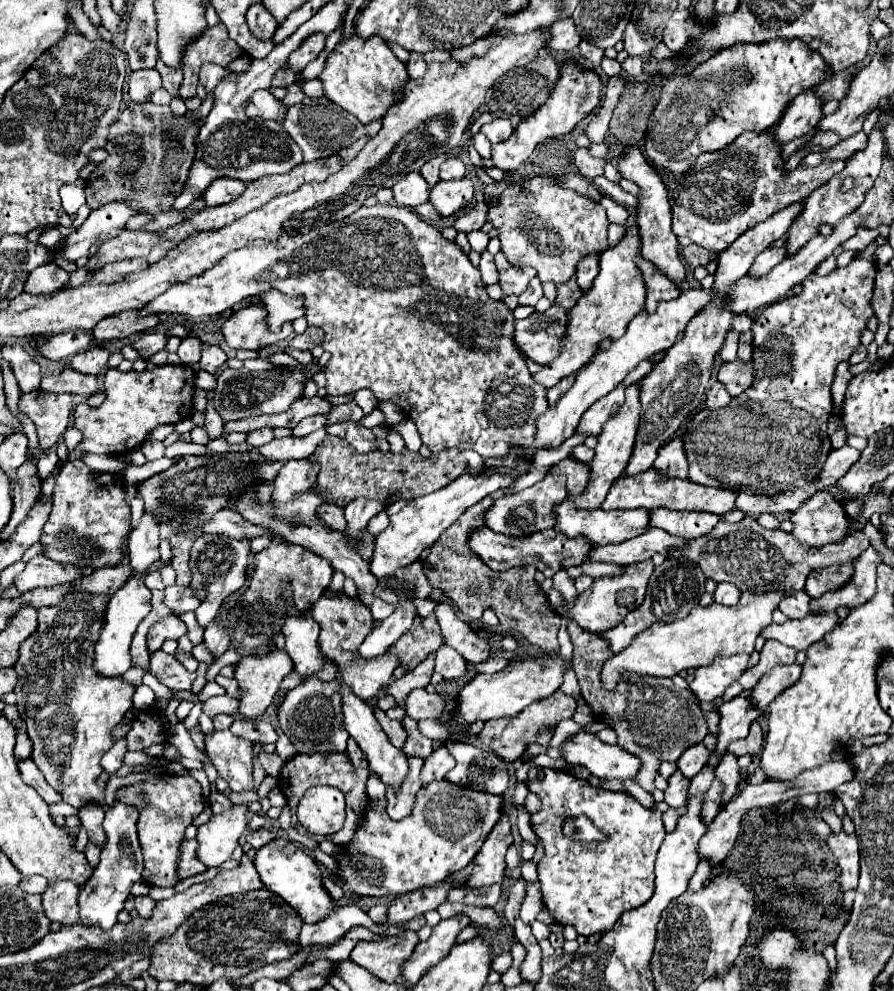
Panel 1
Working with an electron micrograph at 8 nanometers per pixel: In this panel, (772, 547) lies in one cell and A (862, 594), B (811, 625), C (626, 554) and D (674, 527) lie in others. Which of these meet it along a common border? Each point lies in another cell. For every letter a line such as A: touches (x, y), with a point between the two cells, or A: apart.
A: touches (860, 553)
B: apart
C: touches (675, 548)
D: touches (706, 533)

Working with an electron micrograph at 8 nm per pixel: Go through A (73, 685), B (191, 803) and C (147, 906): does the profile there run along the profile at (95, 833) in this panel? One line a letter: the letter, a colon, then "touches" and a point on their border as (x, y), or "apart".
A: touches (92, 804)
B: apart
C: apart

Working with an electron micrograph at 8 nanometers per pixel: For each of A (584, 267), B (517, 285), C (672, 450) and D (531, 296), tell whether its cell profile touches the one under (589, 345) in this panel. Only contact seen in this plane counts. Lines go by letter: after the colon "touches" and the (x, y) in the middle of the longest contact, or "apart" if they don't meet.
A: touches (595, 276)
B: apart
C: apart
D: apart

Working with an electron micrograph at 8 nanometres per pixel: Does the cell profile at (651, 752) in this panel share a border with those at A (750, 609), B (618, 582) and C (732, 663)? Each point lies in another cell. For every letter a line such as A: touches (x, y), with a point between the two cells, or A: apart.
A: touches (625, 676)
B: touches (583, 627)
C: touches (694, 693)

